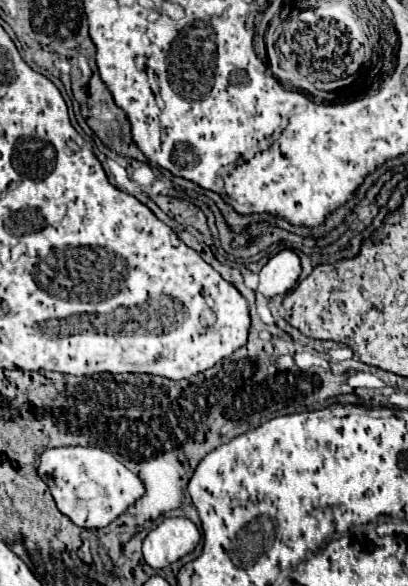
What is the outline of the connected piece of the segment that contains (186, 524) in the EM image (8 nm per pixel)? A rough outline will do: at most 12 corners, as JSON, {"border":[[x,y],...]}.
{"border":[[170,517],[142,541],[144,561],[162,569],[194,551],[200,531]]}

